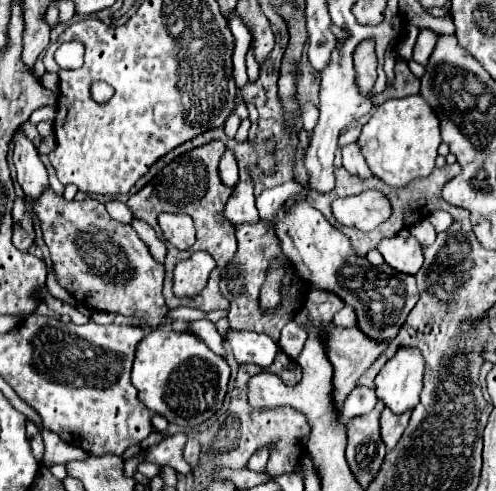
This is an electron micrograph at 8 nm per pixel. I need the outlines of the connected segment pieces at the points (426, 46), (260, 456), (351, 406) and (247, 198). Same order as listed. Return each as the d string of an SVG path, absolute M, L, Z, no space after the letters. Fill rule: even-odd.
M423 30L419 32L419 38L415 42L415 48L413 48L413 60L419 62L419 64L427 64L431 52L433 52L433 46L437 42L437 36L433 30Z
M260 448L251 456L247 467L255 472L264 472L267 456L269 456L269 450L267 448Z
M355 386L347 400L343 402L343 418L345 420L351 420L355 416L363 416L367 412L373 410L373 406L377 404L377 396L371 388L367 386Z
M239 182L235 186L231 198L223 208L223 220L231 224L259 220L259 214L255 208L255 196L253 196L253 182Z

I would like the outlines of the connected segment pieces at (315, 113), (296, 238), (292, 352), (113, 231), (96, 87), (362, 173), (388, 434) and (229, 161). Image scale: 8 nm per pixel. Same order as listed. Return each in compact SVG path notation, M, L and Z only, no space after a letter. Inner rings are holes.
M305 104L305 110L303 110L303 128L311 134L315 124L317 124L317 118L319 118L319 110L313 106L313 104Z
M297 200L287 208L283 204L275 214L275 234L281 240L283 254L295 266L297 274L311 284L311 288L331 290L345 300L345 304L353 306L359 318L359 328L377 340L391 340L403 326L405 318L413 310L419 300L419 290L415 284L415 276L401 274L391 268L389 276L375 276L375 268L371 268L369 260L357 256L351 248L349 238L333 228L319 210L309 206L305 200ZM373 304L381 304L381 310L373 310Z
M289 322L289 324L281 330L281 340L279 340L279 344L281 344L283 352L285 352L289 358L295 360L295 358L301 354L305 340L307 340L307 332L301 330L295 322Z
M47 188L39 200L25 200L25 204L41 222L43 240L51 252L57 282L79 306L133 316L151 330L159 328L169 310L161 294L165 266L151 256L145 242L139 240L129 224L111 220L105 206L95 198L69 202L51 188Z
M97 82L97 84L93 84L91 94L93 94L93 100L97 100L97 102L105 102L105 100L109 100L109 98L113 96L113 88L111 88L109 84Z
M357 142L343 146L341 152L343 152L343 166L345 166L345 170L349 170L351 174L355 174L359 178L369 178L371 176L371 170L369 170L367 162L363 160L363 154L359 152L359 144Z
M385 408L385 412L381 414L381 438L389 448L395 448L395 444L401 440L407 424L409 424L409 416L411 412L405 412L401 416L393 414L389 408Z
M225 150L225 154L219 160L219 176L227 186L235 186L239 176L237 176L237 160L233 156L233 150Z

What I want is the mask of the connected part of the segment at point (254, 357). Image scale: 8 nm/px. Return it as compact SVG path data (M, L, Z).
M233 328L227 330L225 344L231 348L239 364L257 364L261 368L271 366L279 350L279 344L273 342L267 334L249 332L249 330L233 330Z

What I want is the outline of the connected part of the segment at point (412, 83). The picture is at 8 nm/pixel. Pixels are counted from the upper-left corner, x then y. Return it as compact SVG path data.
M397 62L395 64L395 84L391 88L385 88L383 94L373 96L373 104L378 106L389 98L405 98L405 96L413 96L417 92L419 92L419 78L415 78L409 72L407 62Z

